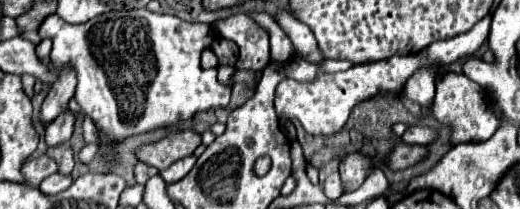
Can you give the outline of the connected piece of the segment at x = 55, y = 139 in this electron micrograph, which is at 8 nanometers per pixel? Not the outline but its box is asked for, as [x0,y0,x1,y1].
[46,112,76,146]

